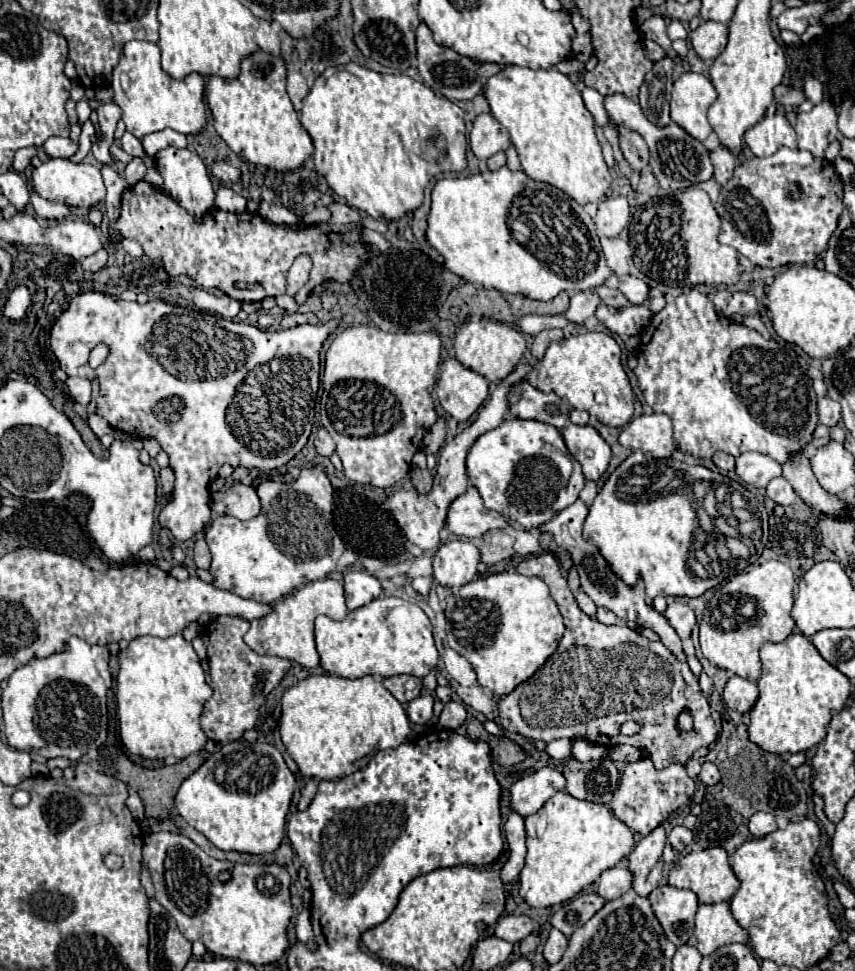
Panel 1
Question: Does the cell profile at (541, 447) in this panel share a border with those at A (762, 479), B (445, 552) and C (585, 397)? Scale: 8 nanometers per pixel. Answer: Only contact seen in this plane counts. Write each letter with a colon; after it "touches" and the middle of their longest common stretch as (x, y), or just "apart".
A: apart
B: apart
C: apart

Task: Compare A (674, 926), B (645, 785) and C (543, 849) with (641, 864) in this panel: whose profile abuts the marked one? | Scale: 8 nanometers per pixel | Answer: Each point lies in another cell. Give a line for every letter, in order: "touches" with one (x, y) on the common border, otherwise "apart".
A: touches (655, 888)
B: touches (652, 830)
C: touches (629, 852)

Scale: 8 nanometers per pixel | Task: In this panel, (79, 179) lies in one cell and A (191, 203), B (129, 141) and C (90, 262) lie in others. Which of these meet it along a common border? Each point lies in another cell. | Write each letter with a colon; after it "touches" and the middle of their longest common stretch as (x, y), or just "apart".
A: apart
B: apart
C: apart

